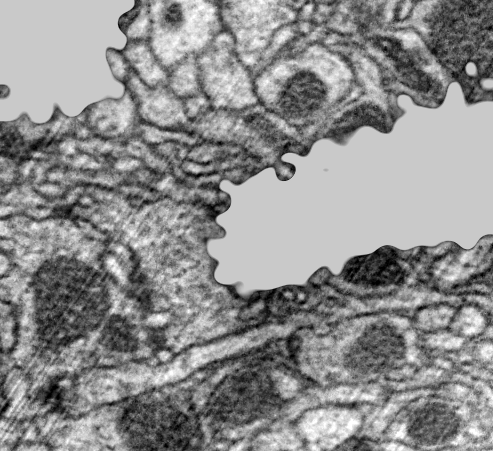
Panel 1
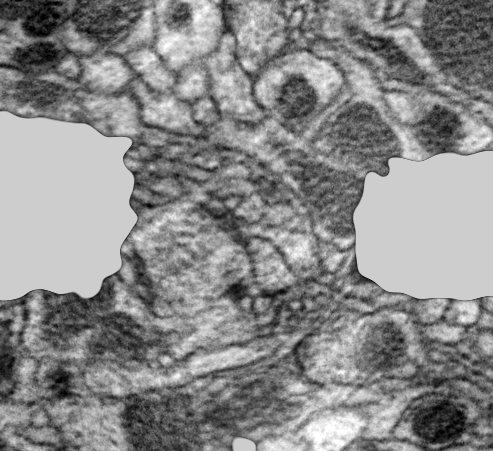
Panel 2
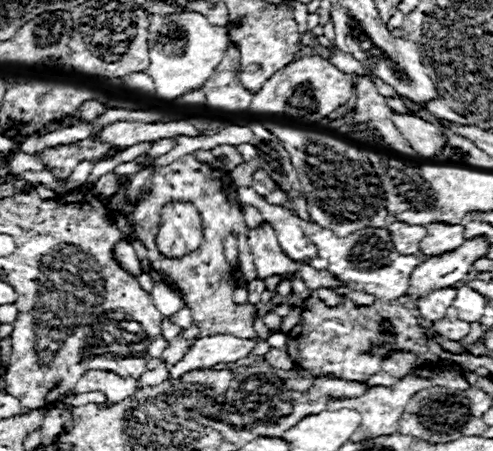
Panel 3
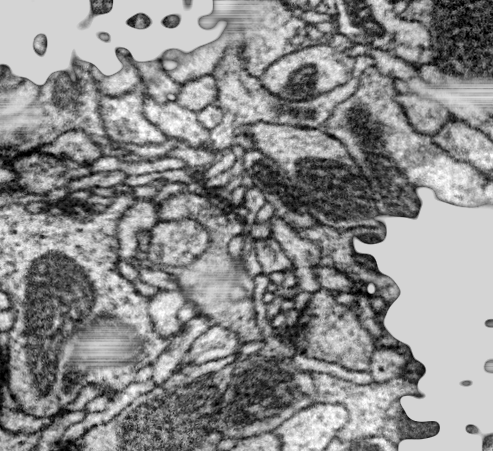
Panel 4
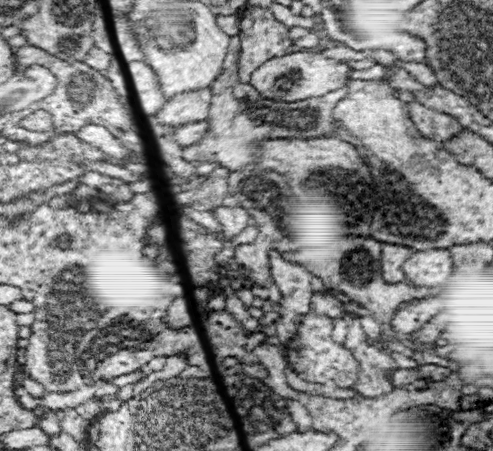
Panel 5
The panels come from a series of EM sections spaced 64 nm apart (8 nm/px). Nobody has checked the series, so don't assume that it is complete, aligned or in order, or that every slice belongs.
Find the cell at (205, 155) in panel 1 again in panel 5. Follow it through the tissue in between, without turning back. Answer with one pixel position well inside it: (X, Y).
(87, 99)

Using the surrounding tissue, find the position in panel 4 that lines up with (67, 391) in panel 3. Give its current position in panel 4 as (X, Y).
(67, 402)

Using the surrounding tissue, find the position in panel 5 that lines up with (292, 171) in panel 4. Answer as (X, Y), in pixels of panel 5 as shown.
(289, 180)

